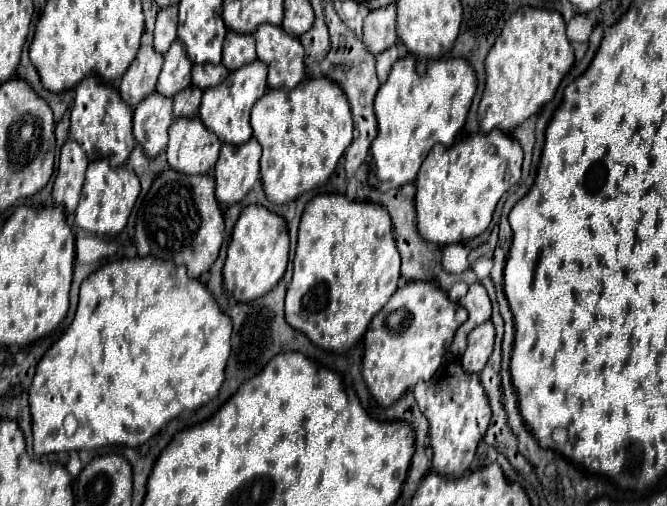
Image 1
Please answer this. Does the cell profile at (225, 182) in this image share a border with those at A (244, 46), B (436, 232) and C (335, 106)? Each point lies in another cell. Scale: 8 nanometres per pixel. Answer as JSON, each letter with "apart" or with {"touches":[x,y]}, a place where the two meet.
{"A":"apart","B":"apart","C":{"touches":[260,156]}}

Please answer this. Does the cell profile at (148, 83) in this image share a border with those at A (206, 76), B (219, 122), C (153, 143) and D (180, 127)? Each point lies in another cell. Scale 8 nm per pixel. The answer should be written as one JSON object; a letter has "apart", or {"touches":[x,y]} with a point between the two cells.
{"A":"apart","B":"apart","C":{"touches":[143,99]},"D":"apart"}

